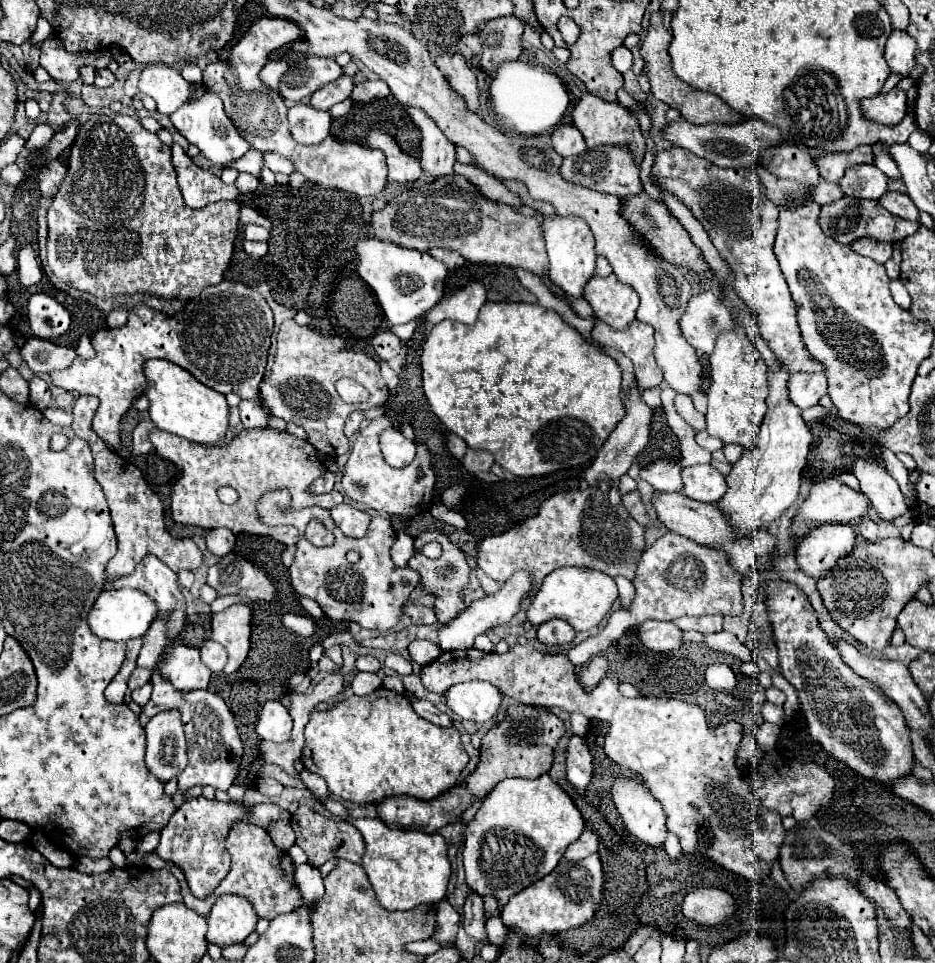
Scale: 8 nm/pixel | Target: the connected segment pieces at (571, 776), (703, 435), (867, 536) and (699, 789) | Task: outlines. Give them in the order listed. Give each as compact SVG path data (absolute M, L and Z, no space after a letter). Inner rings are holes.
M572 736L566 752L566 764L568 764L568 780L570 784L584 794L592 780L592 754L580 736Z
M706 431L698 432L695 436L695 441L711 453L721 450L724 446L720 439L707 435Z
M858 520L856 524L854 524L854 530L856 530L856 534L862 538L862 540L866 540L866 542L874 542L876 540L876 536L878 536L878 526L872 522L872 520Z
M512 646L506 654L492 654L480 652L476 648L470 650L456 650L456 652L442 652L434 662L422 666L422 682L426 690L444 694L450 686L470 680L484 680L502 690L502 694L522 702L522 704L538 704L546 708L562 708L566 712L582 712L586 716L594 716L598 720L610 722L610 732L606 736L604 752L610 760L614 760L620 768L626 768L638 774L646 786L650 788L652 796L662 804L664 812L668 814L668 830L674 832L680 840L680 846L686 854L700 854L706 860L730 870L738 876L746 876L756 884L766 884L772 872L772 864L780 854L780 846L784 844L782 836L782 818L778 812L764 810L764 806L750 794L748 784L744 782L742 774L734 764L736 748L742 740L742 724L738 722L724 722L720 726L712 726L706 720L706 712L694 704L686 704L682 700L668 700L668 698L642 698L630 700L620 696L616 674L606 674L606 678L594 688L586 690L580 688L578 676L574 674L574 664L568 660L566 654L548 654L538 652L532 646ZM696 826L710 832L712 840L702 844L696 840Z

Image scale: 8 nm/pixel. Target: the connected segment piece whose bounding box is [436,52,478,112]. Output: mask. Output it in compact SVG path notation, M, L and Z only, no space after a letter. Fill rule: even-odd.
M442 52L436 56L436 66L442 70L450 86L454 86L454 90L458 90L462 98L466 98L466 104L470 106L470 110L476 112L478 110L478 84L476 84L474 72L466 66L462 54Z

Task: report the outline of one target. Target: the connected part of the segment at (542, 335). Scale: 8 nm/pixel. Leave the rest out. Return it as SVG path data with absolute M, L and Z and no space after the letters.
M486 302L480 308L478 320L472 326L466 326L462 322L454 322L454 320L442 320L438 322L428 340L422 346L422 382L424 382L424 392L430 404L430 410L434 412L434 416L442 422L442 426L450 432L454 432L456 436L460 436L468 448L474 450L486 450L490 452L496 462L512 472L514 476L520 478L532 478L532 476L544 476L556 470L568 470L568 468L576 468L586 464L588 460L592 460L602 444L606 442L606 438L614 432L614 428L618 426L618 422L624 416L624 404L620 400L620 392L622 392L622 370L616 364L616 360L612 360L610 356L606 356L604 352L600 352L596 346L588 344L572 326L568 326L554 310L546 310L538 304L524 304L524 302Z

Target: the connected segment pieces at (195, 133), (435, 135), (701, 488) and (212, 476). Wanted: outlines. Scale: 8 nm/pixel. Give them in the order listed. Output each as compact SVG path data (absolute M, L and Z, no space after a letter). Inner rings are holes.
M206 92L198 102L186 102L182 104L174 114L170 114L172 126L214 164L214 166L228 166L230 162L242 158L252 146L238 134L238 130L232 126L232 120L226 116L222 100L214 92Z
M408 110L408 114L422 132L422 156L420 156L422 170L428 176L432 176L432 180L442 176L452 176L454 174L452 166L456 162L454 146L446 142L442 130L438 130L438 126L434 126L434 122L430 122L430 118L422 114L422 110Z
M696 464L682 468L682 494L698 502L718 502L726 492L724 476L710 464Z
M158 428L150 430L150 442L154 444L156 452L174 462L182 474L174 484L172 490L172 504L170 514L180 524L192 524L200 526L204 530L212 528L228 528L234 534L260 534L260 536L272 536L274 540L294 546L300 538L300 532L294 526L264 526L256 516L256 502L258 498L272 490L286 486L290 490L290 496L298 496L304 504L318 504L326 510L338 506L342 502L342 494L322 494L312 498L306 494L308 484L324 474L324 466L318 464L318 452L314 446L306 440L296 438L290 432L280 432L272 428L256 428L246 430L242 428L228 444L222 446L202 446L194 444L190 440L178 438L170 432L162 432ZM220 486L232 486L238 492L238 502L232 506L226 506L218 500L216 490Z

